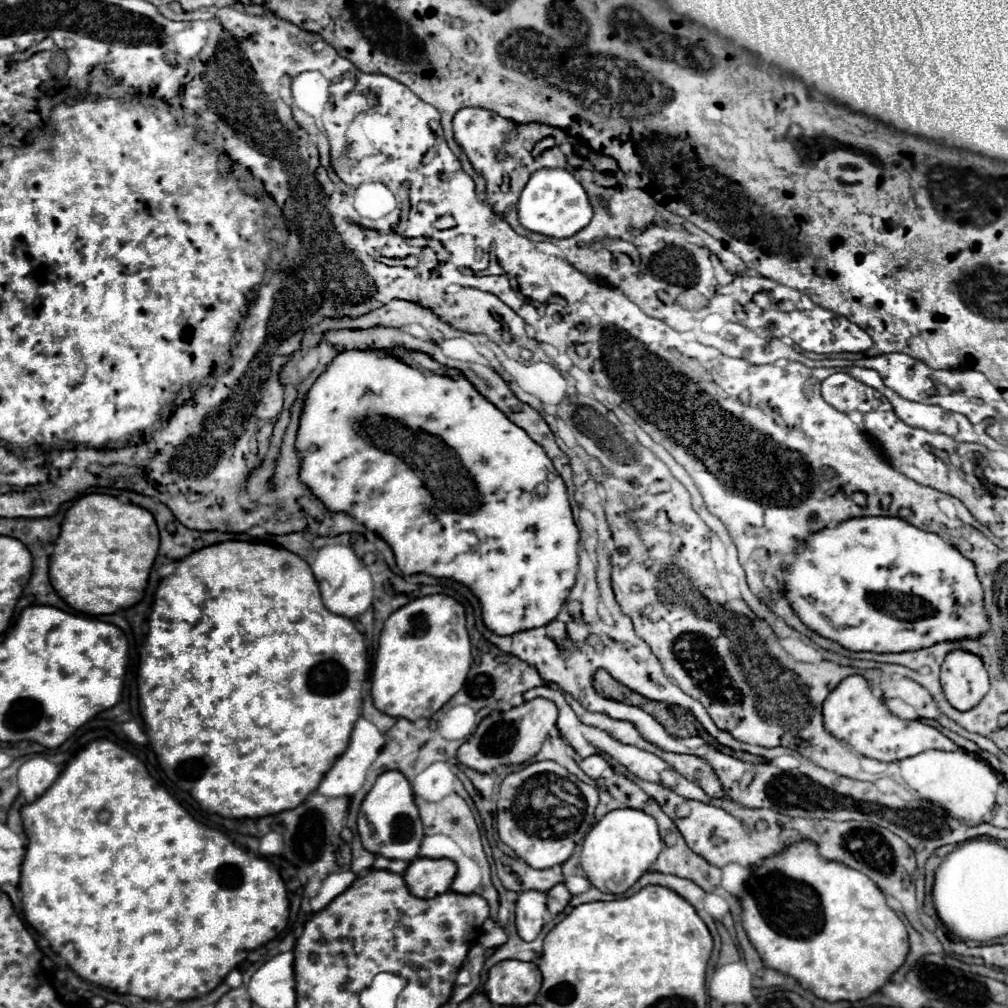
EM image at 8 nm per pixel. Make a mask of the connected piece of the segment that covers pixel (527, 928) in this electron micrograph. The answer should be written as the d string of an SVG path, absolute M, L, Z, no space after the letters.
M522 891L516 901L516 927L518 935L524 941L536 939L544 925L546 911L546 893L540 891Z

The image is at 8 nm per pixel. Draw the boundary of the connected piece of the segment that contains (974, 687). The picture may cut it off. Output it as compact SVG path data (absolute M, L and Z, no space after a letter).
M954 651L946 657L940 683L946 699L958 711L976 707L990 689L990 679L980 657L968 651Z

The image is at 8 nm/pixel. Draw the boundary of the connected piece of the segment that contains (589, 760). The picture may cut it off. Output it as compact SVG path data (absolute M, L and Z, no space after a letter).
M602 755L586 757L586 759L580 763L580 769L582 769L588 777L592 777L592 779L600 779L600 777L606 773L608 767L610 767L610 765L608 765L608 761L606 761Z

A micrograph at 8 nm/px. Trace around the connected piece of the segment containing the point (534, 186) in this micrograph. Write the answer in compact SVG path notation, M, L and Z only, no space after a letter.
M540 169L534 171L520 193L516 203L518 221L530 231L542 233L546 237L570 237L582 227L586 227L592 219L592 205L588 201L586 191L574 179L574 175L566 169Z

